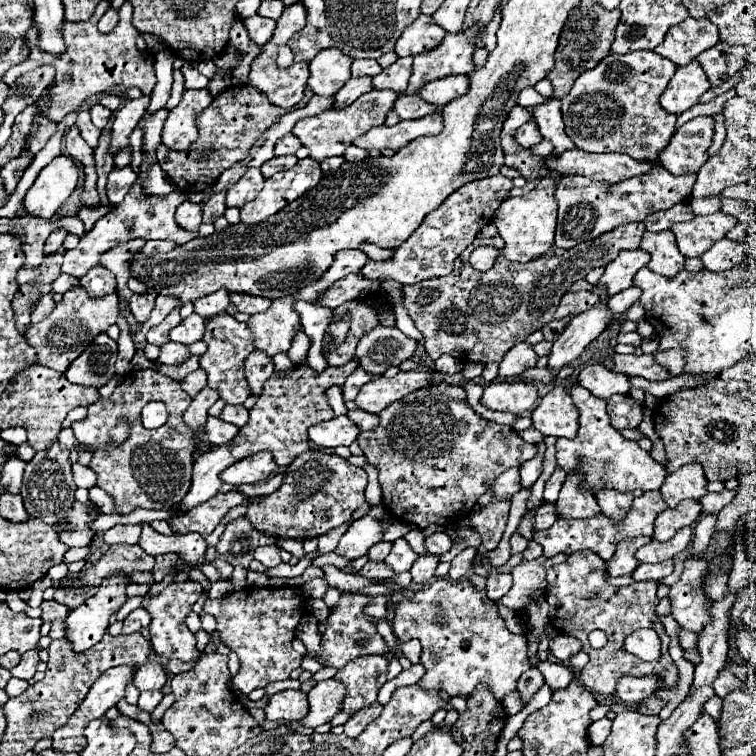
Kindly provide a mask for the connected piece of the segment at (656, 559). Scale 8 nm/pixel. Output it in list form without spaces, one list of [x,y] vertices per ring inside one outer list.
[[[682,527],[670,541],[660,543],[660,541],[652,539],[648,545],[640,547],[634,557],[640,563],[662,563],[662,561],[674,559],[676,555],[686,551],[690,541],[692,541],[692,529],[690,527]]]

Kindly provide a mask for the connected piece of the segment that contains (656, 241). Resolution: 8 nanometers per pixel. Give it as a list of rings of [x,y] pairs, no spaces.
[[[646,231],[640,247],[652,255],[648,269],[664,277],[676,277],[676,273],[684,269],[686,257],[678,251],[676,237],[672,231],[662,231],[662,233]]]

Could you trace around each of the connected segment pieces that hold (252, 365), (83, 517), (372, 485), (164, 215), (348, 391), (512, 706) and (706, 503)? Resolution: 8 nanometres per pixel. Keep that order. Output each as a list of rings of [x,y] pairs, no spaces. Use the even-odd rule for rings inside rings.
[[[252,351],[244,363],[246,381],[252,387],[252,393],[258,395],[262,391],[264,381],[274,373],[272,357],[268,357],[264,351]]]
[[[74,501],[74,505],[70,509],[66,509],[64,519],[60,521],[60,525],[56,525],[56,533],[58,539],[62,543],[66,543],[68,547],[84,547],[90,545],[94,531],[90,529],[90,523],[98,517],[98,511],[88,511],[88,505]],[[64,525],[70,525],[70,529],[66,529]]]
[[[371,464],[363,466],[368,476],[368,484],[365,489],[366,502],[370,505],[379,505],[382,503],[382,488],[378,480],[378,471]]]
[[[136,181],[136,185],[130,189],[128,197],[116,205],[108,215],[104,215],[102,219],[96,221],[96,225],[86,233],[86,237],[80,239],[76,249],[70,249],[64,253],[64,265],[62,265],[62,273],[68,273],[72,277],[84,277],[88,269],[96,267],[100,261],[100,255],[108,249],[112,249],[114,245],[120,245],[124,241],[142,237],[142,239],[170,239],[178,245],[188,243],[192,237],[198,237],[198,233],[190,233],[186,229],[182,229],[180,225],[176,225],[174,221],[174,209],[188,199],[186,191],[172,191],[170,195],[164,197],[144,197],[140,193],[140,181]]]
[[[358,367],[352,375],[348,375],[348,379],[346,379],[346,383],[344,383],[344,389],[342,389],[344,399],[346,399],[346,401],[348,401],[348,399],[356,399],[356,395],[360,393],[360,387],[366,385],[370,379],[372,379],[372,375],[370,375],[368,371],[364,371],[362,367]]]
[[[514,691],[514,693],[508,693],[508,697],[502,701],[502,705],[506,707],[506,713],[508,713],[508,715],[516,715],[518,711],[522,711],[522,709],[524,709],[524,703],[520,701],[520,697],[518,697],[518,691]]]
[[[724,489],[724,491],[720,491],[720,493],[708,493],[708,495],[704,495],[702,499],[700,499],[700,503],[702,503],[702,513],[706,515],[706,513],[718,513],[722,507],[726,507],[730,501],[734,499],[734,491],[728,491],[728,489]]]

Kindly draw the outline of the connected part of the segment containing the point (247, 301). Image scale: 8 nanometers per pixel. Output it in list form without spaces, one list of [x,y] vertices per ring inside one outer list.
[[[230,293],[230,301],[236,305],[238,311],[248,313],[248,315],[264,313],[272,305],[272,299],[252,297],[252,295],[244,295],[244,293]]]

